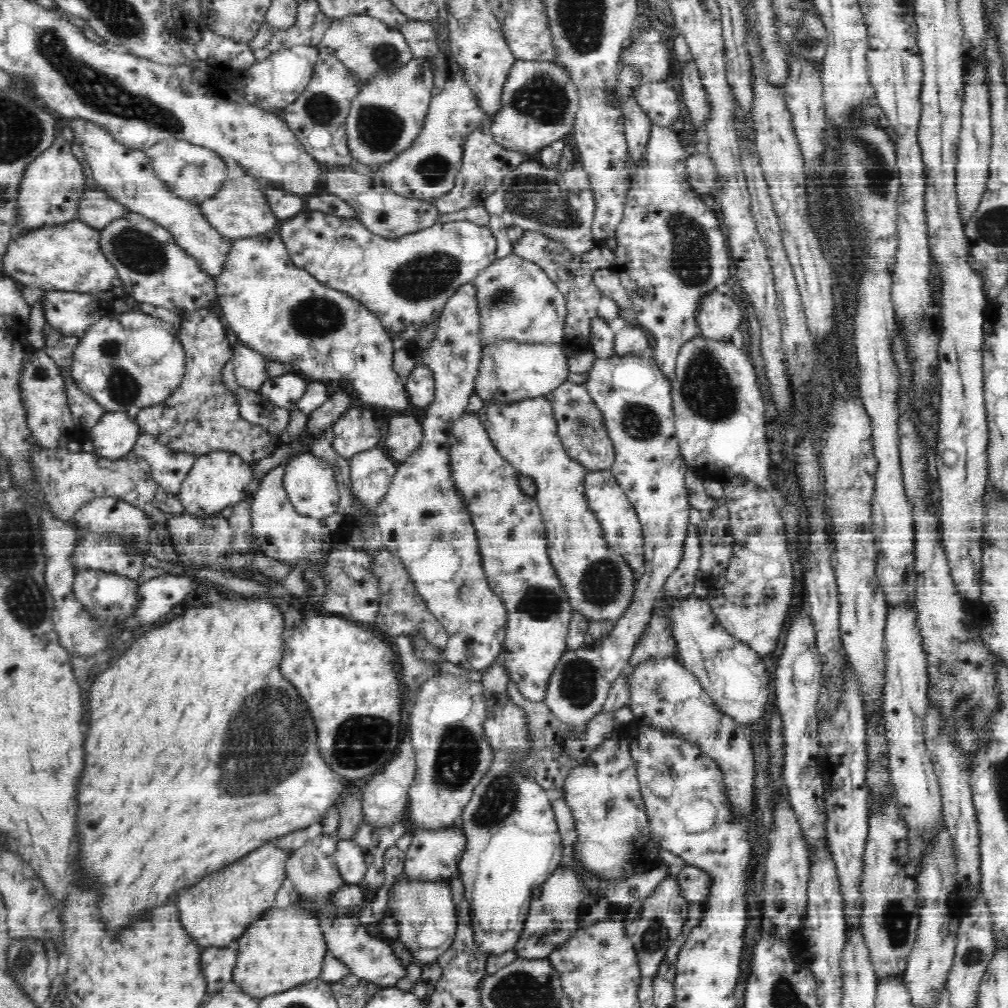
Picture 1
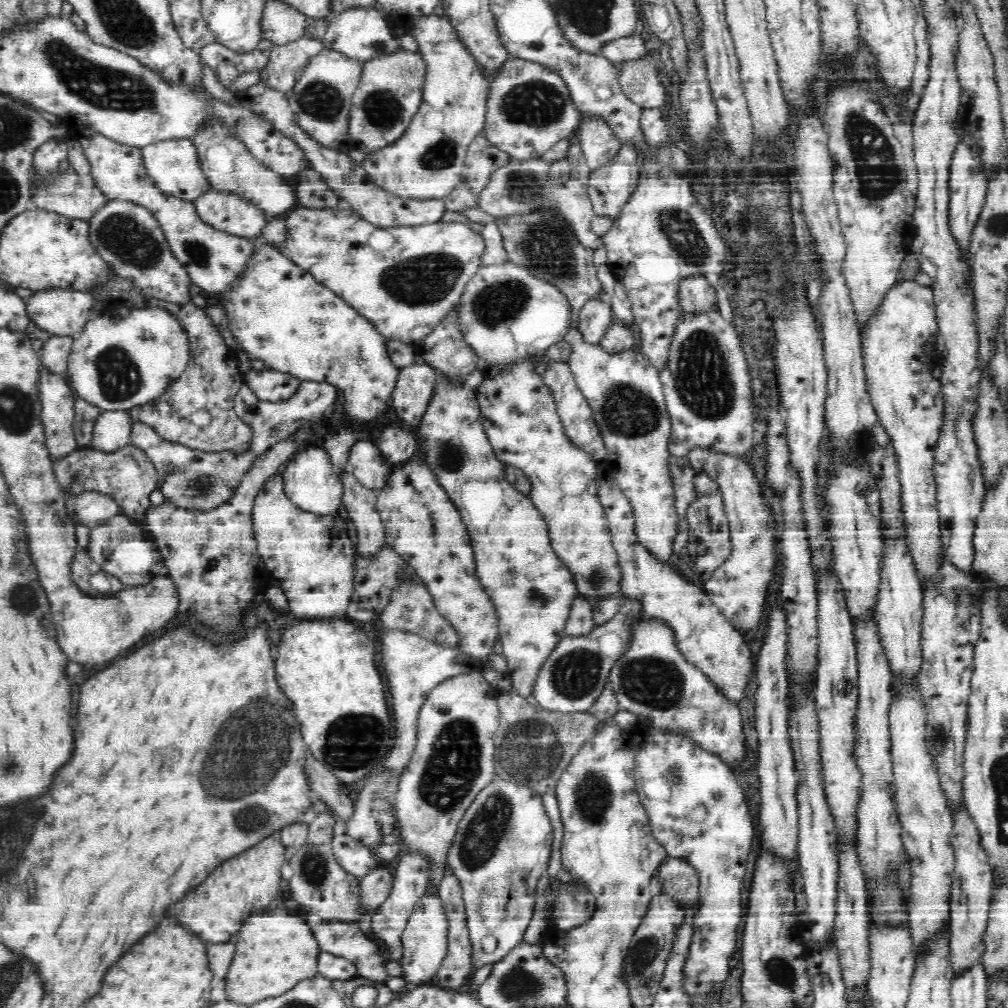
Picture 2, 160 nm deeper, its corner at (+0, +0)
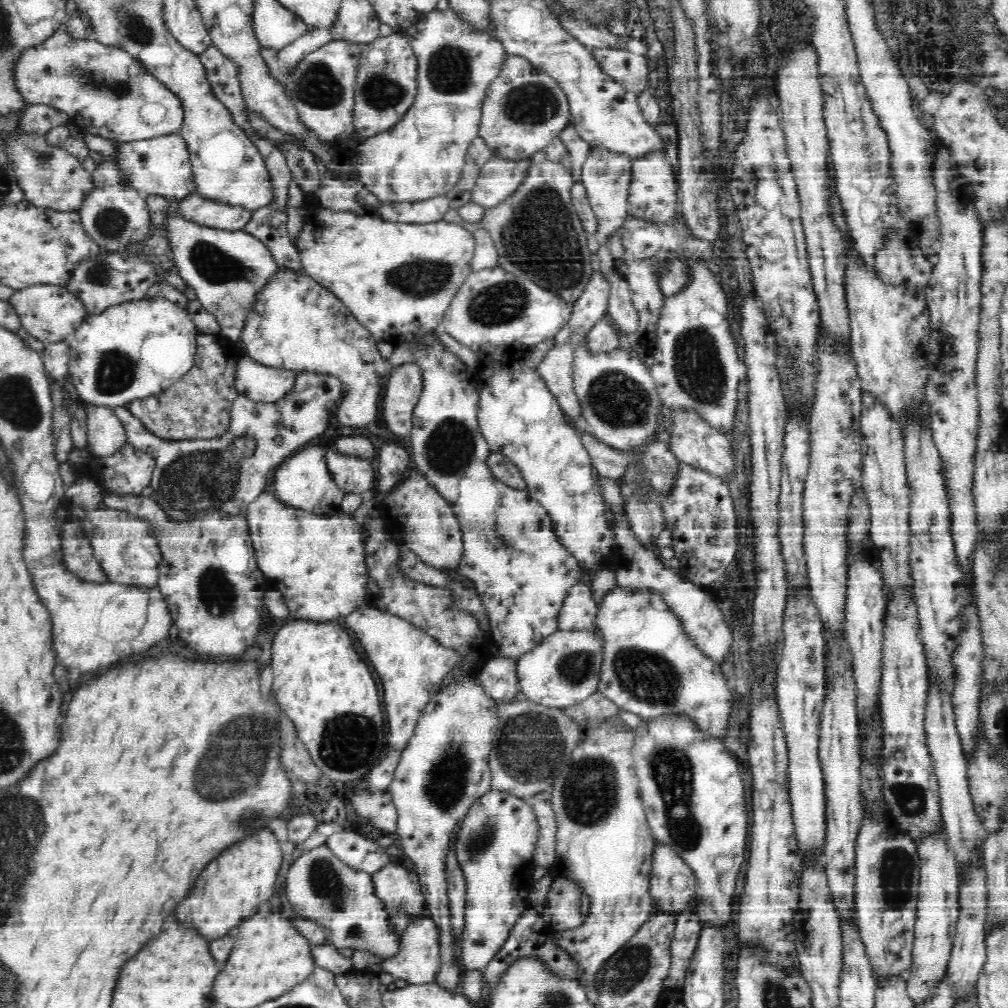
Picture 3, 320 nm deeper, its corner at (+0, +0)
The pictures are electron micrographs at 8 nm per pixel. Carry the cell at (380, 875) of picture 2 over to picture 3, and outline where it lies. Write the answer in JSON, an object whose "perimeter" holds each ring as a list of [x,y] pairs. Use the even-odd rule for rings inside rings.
{"perimeter":[[[391,861],[370,876],[374,894],[382,901],[386,911],[408,910],[416,917],[425,912],[417,875]]]}

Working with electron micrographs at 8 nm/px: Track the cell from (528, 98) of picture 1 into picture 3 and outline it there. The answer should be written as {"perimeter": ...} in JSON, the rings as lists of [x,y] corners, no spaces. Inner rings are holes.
{"perimeter":[[[506,55],[498,76],[488,87],[482,107],[479,136],[488,143],[495,156],[506,160],[521,161],[525,158],[532,158],[536,152],[544,150],[556,137],[560,137],[562,132],[570,126],[571,118],[568,97],[555,78],[552,78],[546,71],[534,67],[524,57]]]}

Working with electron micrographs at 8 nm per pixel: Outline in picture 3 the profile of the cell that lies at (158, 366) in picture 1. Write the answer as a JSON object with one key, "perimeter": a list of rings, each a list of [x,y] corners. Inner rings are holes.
{"perimeter":[[[160,298],[126,302],[91,314],[65,341],[70,353],[67,376],[77,397],[88,405],[111,409],[156,397],[190,370],[196,352],[190,316]]]}

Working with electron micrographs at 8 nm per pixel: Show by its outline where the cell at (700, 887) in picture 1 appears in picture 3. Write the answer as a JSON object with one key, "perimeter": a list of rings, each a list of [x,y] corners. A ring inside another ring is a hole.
{"perimeter":[[[660,844],[653,856],[650,894],[655,908],[680,914],[695,901],[698,879],[686,861]]]}

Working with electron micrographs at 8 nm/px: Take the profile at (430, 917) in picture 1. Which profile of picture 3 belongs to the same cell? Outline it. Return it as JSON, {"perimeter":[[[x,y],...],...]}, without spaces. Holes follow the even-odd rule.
{"perimeter":[[[427,912],[414,917],[399,940],[398,952],[381,964],[382,971],[392,974],[394,978],[402,978],[408,984],[421,985],[434,982],[442,966],[441,934],[441,928]]]}

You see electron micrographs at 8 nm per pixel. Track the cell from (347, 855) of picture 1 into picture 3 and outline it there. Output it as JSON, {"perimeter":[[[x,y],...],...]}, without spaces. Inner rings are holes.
{"perimeter":[[[346,828],[327,838],[328,848],[351,869],[368,874],[378,872],[390,857],[377,841],[364,837],[358,828]]]}

